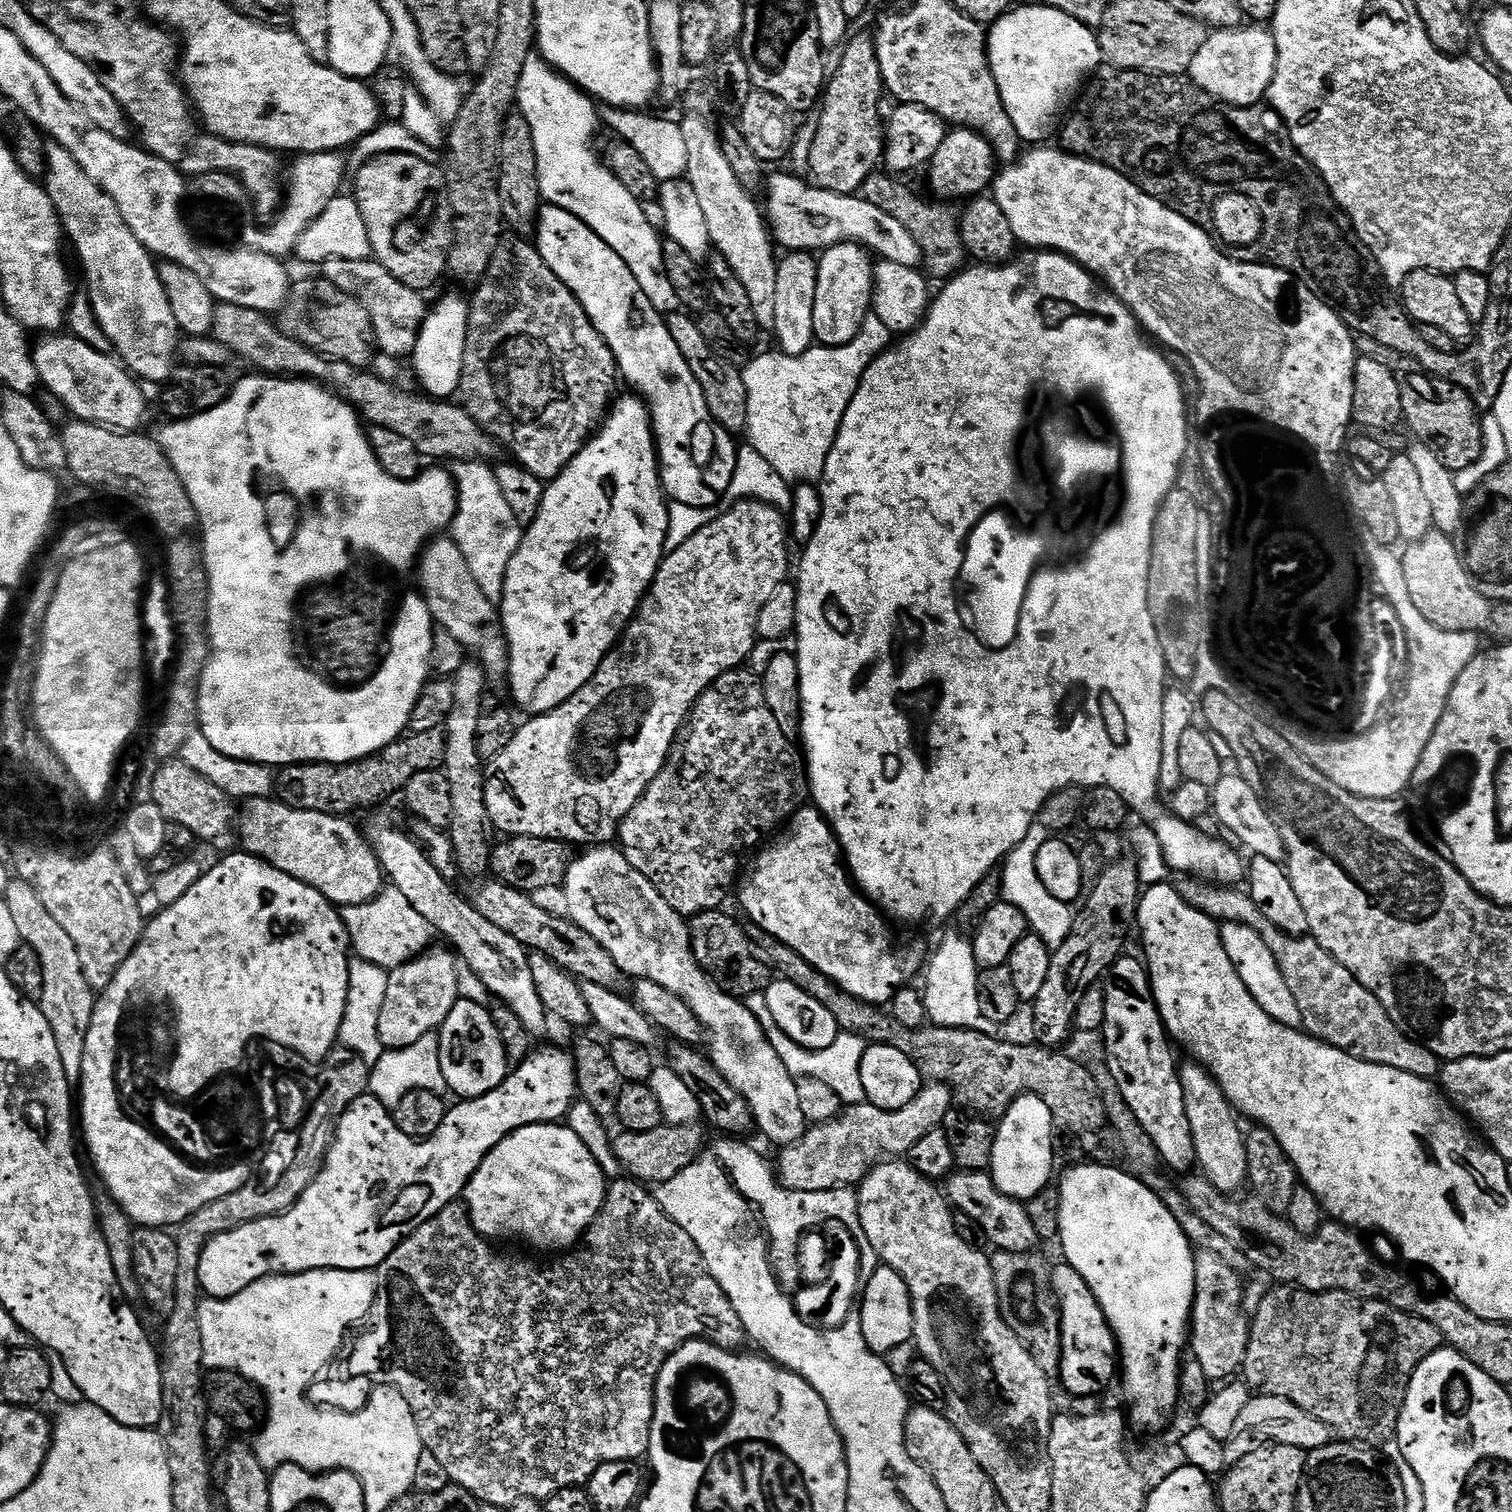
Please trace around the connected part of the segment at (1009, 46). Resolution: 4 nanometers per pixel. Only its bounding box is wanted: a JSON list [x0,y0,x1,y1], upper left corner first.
[987,2,1101,146]

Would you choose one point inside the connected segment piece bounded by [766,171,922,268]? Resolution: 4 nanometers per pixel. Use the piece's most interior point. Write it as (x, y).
(801, 217)

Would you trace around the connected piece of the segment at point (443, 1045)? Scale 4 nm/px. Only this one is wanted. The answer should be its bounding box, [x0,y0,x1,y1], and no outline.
[438,1000,508,1100]

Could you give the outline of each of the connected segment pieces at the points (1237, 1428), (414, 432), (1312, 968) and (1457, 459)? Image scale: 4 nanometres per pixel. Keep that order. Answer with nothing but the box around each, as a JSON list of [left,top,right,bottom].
[[1223,1395,1330,1466],[210,303,497,462],[1174,874,1442,1078],[1399,370,1485,474]]

